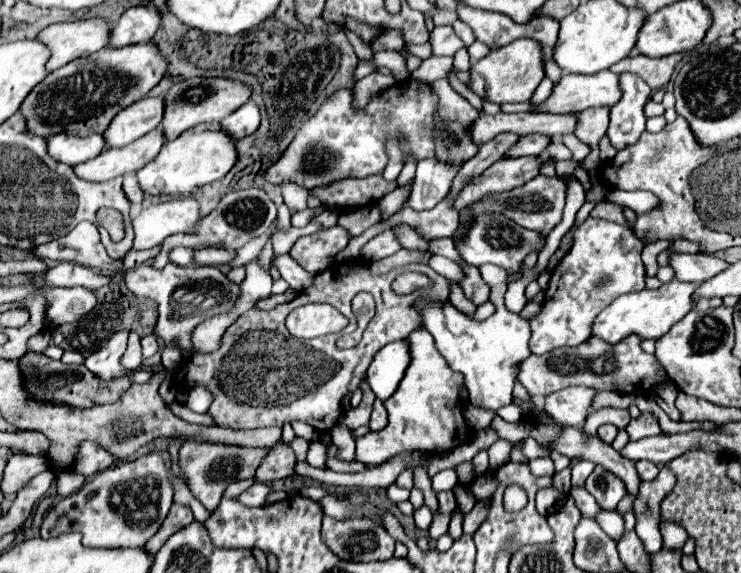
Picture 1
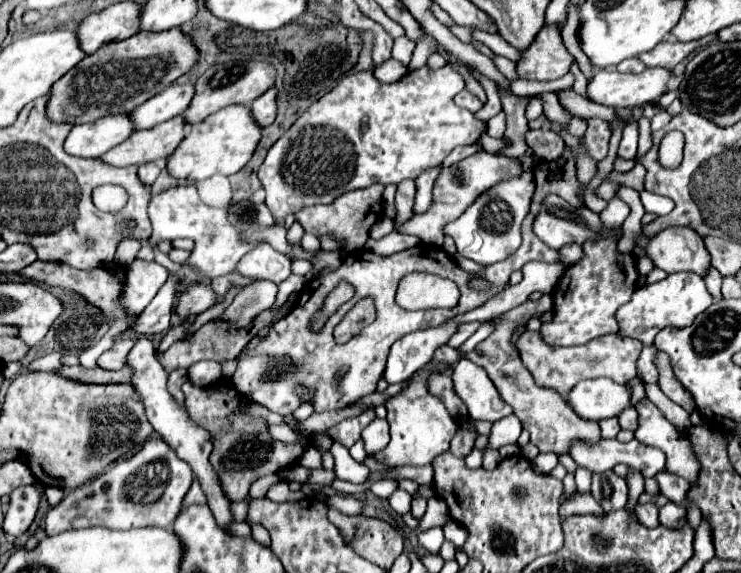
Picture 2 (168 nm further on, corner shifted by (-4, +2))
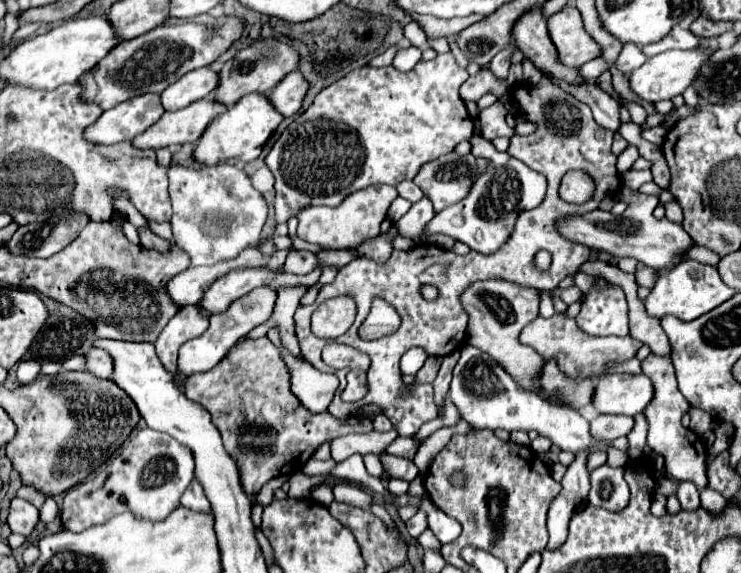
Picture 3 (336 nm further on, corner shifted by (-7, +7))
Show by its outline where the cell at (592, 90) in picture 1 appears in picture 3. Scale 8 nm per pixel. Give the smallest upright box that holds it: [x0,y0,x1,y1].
[628,49,708,103]

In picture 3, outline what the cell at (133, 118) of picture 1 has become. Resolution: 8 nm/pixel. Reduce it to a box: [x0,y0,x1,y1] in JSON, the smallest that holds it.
[160,67,218,111]

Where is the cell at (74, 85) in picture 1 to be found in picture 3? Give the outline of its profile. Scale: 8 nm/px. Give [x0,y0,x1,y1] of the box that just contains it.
[78,17,242,111]

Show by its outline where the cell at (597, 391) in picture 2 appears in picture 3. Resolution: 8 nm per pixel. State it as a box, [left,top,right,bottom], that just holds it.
[592,373,654,415]

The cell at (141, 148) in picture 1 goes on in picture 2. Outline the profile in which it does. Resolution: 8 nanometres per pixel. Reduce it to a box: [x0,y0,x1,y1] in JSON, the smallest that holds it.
[101,116,185,166]

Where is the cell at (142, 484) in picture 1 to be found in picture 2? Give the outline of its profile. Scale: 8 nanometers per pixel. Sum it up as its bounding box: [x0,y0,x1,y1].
[45,438,193,536]

